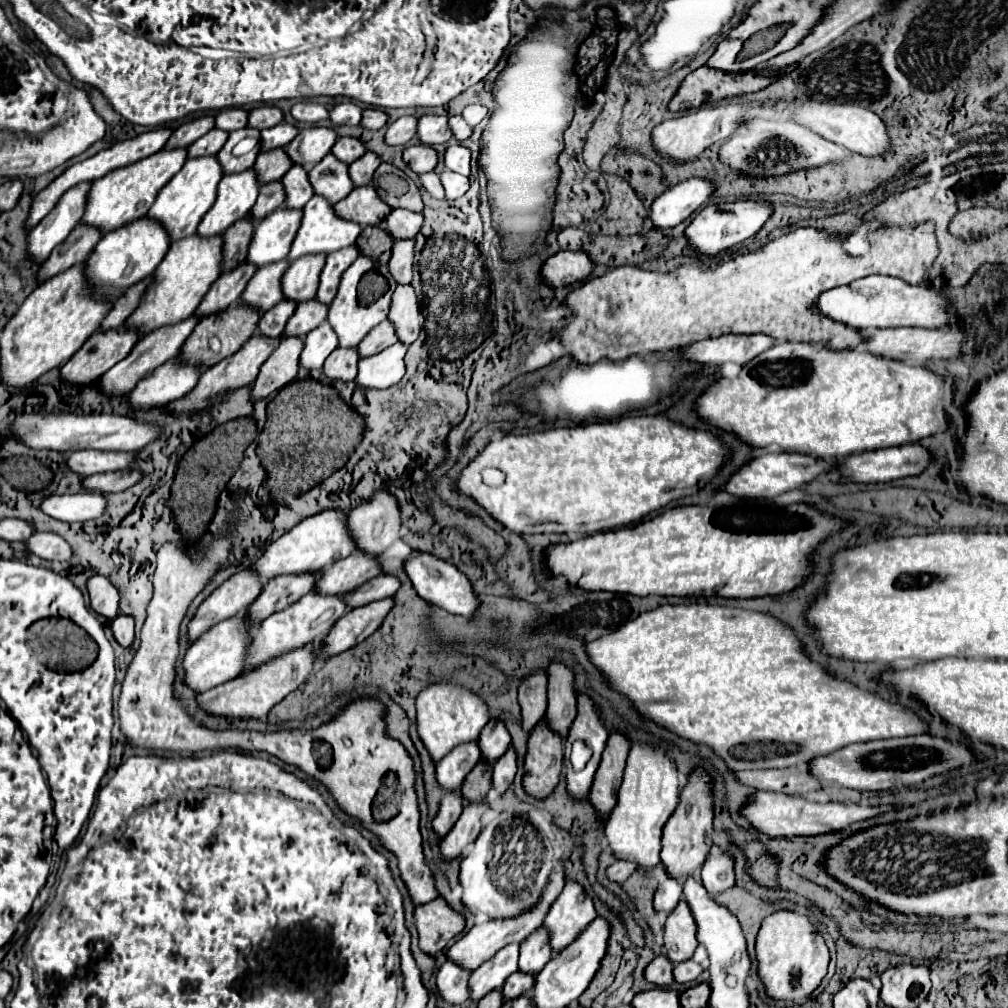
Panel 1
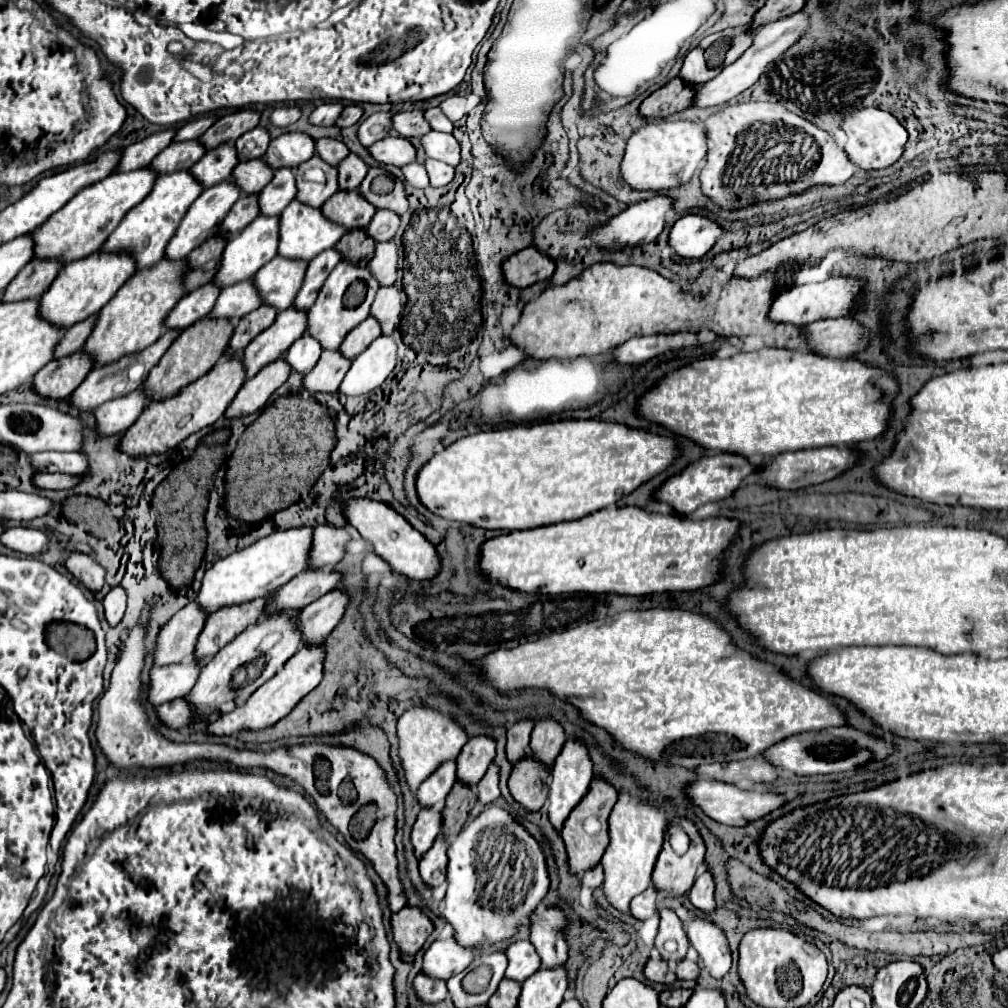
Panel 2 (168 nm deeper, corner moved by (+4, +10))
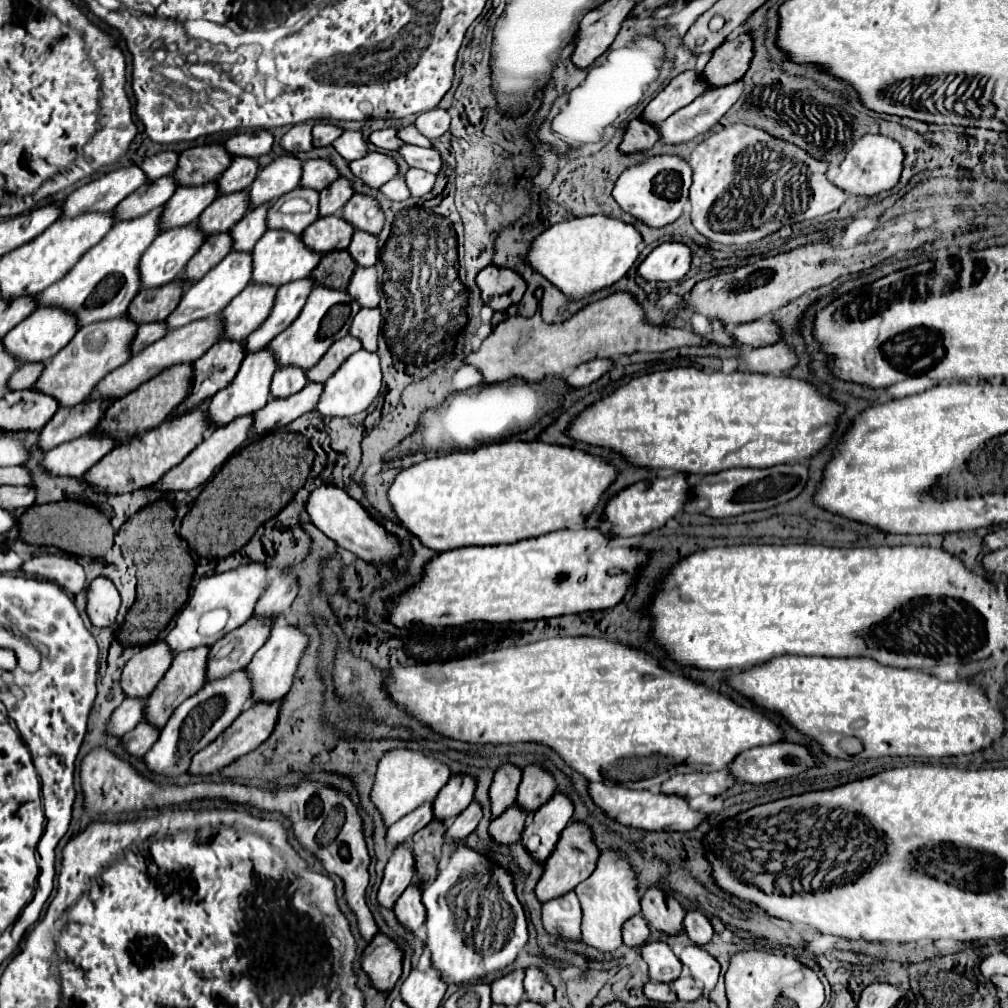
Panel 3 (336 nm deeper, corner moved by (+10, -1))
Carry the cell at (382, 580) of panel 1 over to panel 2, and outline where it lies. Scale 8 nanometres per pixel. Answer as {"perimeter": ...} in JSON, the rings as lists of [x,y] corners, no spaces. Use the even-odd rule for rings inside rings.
{"perimeter":[[[332,590],[302,608],[298,614],[298,624],[302,624],[302,646],[322,646],[326,636],[340,622],[346,606],[348,596],[340,590]]]}

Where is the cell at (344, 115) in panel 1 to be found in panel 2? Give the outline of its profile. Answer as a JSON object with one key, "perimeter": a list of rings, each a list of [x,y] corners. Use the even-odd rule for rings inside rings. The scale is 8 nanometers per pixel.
{"perimeter":[[[328,102],[328,104],[320,104],[310,116],[308,116],[308,122],[310,124],[316,124],[316,126],[332,126],[336,122],[336,118],[340,116],[342,112],[342,104],[336,104],[336,102]]]}

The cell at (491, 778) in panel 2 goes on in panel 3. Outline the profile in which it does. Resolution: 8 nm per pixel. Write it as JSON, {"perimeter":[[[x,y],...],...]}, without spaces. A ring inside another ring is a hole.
{"perimeter":[[[472,801],[470,807],[464,809],[464,811],[458,815],[458,819],[448,827],[446,835],[452,837],[454,841],[462,841],[468,833],[472,833],[472,831],[478,827],[480,819],[482,819],[482,805],[480,805],[478,801]]]}

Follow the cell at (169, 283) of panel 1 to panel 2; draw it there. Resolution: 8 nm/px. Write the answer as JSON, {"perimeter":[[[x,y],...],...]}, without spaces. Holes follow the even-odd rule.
{"perimeter":[[[160,260],[158,266],[132,276],[112,296],[112,300],[98,312],[98,324],[94,324],[94,332],[90,332],[86,344],[82,346],[82,352],[94,360],[94,368],[102,368],[106,364],[112,364],[114,360],[120,360],[122,356],[140,352],[142,348],[154,344],[158,336],[162,336],[164,318],[174,308],[174,304],[184,296],[182,268],[186,268],[184,260]]]}

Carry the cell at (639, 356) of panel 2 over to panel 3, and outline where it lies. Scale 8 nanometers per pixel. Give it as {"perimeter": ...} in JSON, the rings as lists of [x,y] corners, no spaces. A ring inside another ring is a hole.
{"perimeter":[[[594,359],[580,365],[572,375],[566,377],[566,381],[572,387],[586,387],[598,381],[600,377],[604,377],[612,369],[614,369],[614,359]]]}

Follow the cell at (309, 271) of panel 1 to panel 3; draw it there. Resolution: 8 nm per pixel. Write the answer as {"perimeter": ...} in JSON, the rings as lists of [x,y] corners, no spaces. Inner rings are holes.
{"perimeter":[[[252,283],[240,295],[236,295],[232,303],[222,311],[222,317],[226,321],[224,337],[244,341],[252,331],[256,331],[270,315],[276,291],[278,287]]]}

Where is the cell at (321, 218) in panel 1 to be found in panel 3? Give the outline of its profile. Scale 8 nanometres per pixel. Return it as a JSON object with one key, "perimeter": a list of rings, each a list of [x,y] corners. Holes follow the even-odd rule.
{"perimeter":[[[268,229],[262,235],[262,239],[256,243],[256,247],[252,249],[252,255],[254,255],[252,281],[264,283],[264,285],[278,285],[278,287],[284,283],[308,277],[322,259],[322,253],[304,245],[302,237],[298,237],[290,231],[284,231],[284,229]]]}

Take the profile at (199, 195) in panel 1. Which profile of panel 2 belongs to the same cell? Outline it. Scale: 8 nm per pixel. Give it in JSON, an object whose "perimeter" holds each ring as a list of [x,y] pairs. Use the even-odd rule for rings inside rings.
{"perimeter":[[[188,170],[174,172],[174,174],[160,174],[156,178],[152,192],[122,218],[122,222],[116,226],[110,238],[106,238],[106,242],[98,252],[126,252],[134,256],[134,260],[138,260],[136,272],[144,268],[152,268],[154,264],[158,264],[158,260],[162,260],[170,236],[178,228],[190,204],[202,194],[202,190],[204,188],[200,186],[200,182],[194,180],[194,176]]]}

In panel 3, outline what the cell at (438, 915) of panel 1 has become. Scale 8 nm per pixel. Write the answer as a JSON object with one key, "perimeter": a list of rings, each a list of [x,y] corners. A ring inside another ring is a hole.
{"perimeter":[[[378,933],[364,949],[362,969],[368,973],[376,989],[390,991],[402,975],[402,961],[402,947],[392,937]]]}

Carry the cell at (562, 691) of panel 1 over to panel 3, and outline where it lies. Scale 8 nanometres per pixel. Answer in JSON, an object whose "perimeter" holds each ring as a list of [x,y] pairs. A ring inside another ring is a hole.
{"perimeter":[[[528,765],[518,787],[518,805],[534,813],[542,803],[546,803],[556,789],[556,781],[550,771],[542,765]]]}

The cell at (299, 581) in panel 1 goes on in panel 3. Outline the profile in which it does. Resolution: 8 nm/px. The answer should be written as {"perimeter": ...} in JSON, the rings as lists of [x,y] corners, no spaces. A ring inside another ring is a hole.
{"perimeter":[[[196,647],[192,651],[182,651],[174,657],[172,667],[168,669],[168,673],[164,675],[162,683],[152,691],[152,695],[148,697],[146,703],[146,721],[150,721],[156,727],[164,727],[164,723],[168,721],[168,715],[172,715],[172,711],[190,695],[194,695],[204,683],[206,683],[206,663],[208,663],[208,653],[210,647]]]}

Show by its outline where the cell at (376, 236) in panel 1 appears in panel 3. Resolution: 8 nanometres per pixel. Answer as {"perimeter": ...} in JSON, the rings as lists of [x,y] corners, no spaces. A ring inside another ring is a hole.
{"perimeter":[[[330,251],[320,261],[320,267],[316,267],[316,271],[312,271],[312,277],[316,279],[318,285],[336,287],[336,289],[344,291],[352,279],[354,271],[356,271],[356,263],[348,251]]]}

